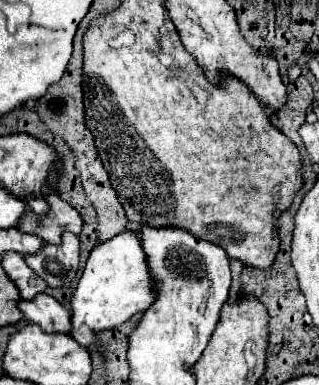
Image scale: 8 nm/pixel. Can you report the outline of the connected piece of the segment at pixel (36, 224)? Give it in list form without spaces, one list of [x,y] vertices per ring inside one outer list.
[[[47,194],[45,198],[51,206],[49,214],[39,216],[29,212],[23,218],[23,224],[19,226],[19,230],[27,234],[37,234],[49,244],[59,244],[63,232],[73,232],[79,236],[83,228],[83,218],[79,216],[79,212],[71,204],[61,200],[57,194]]]

